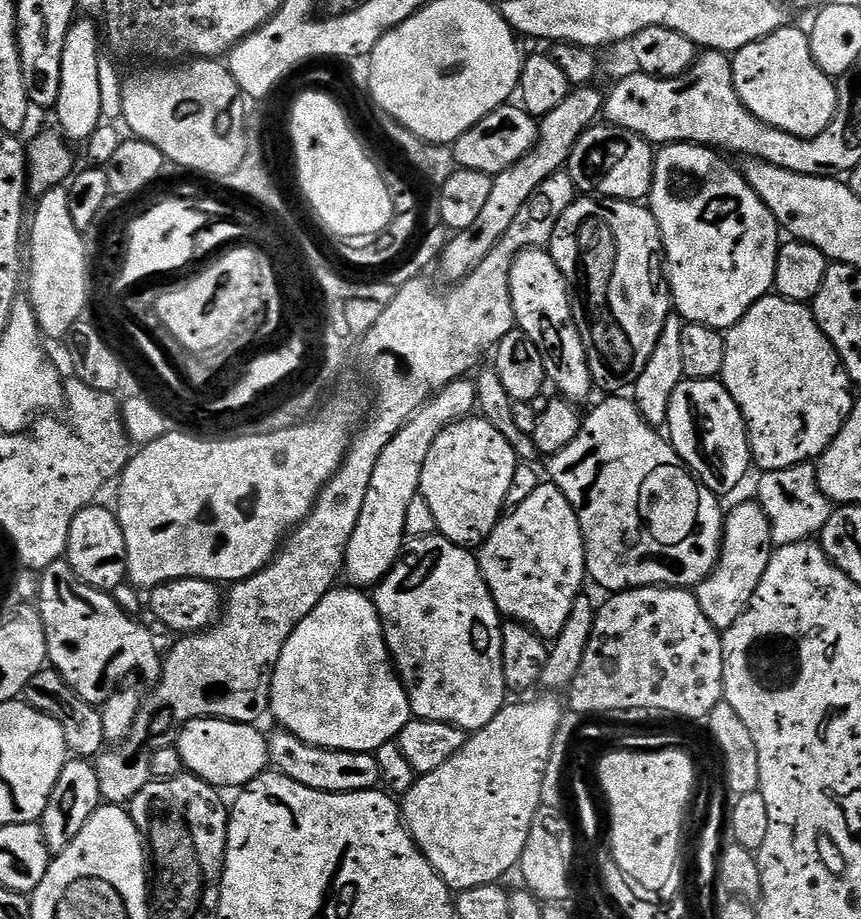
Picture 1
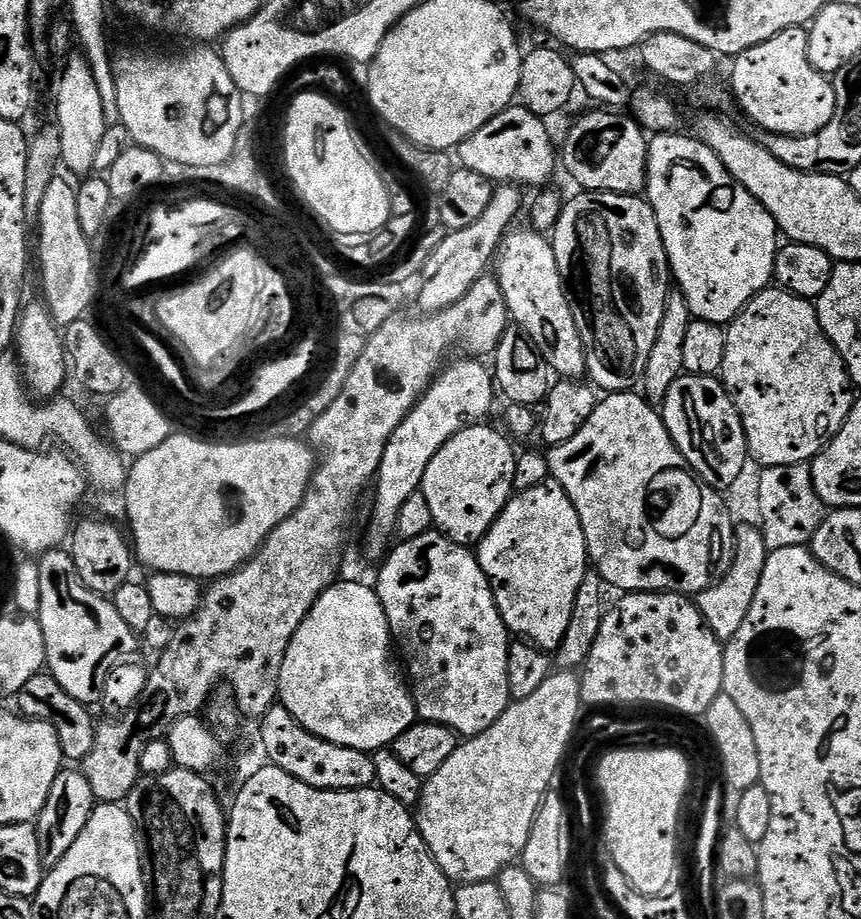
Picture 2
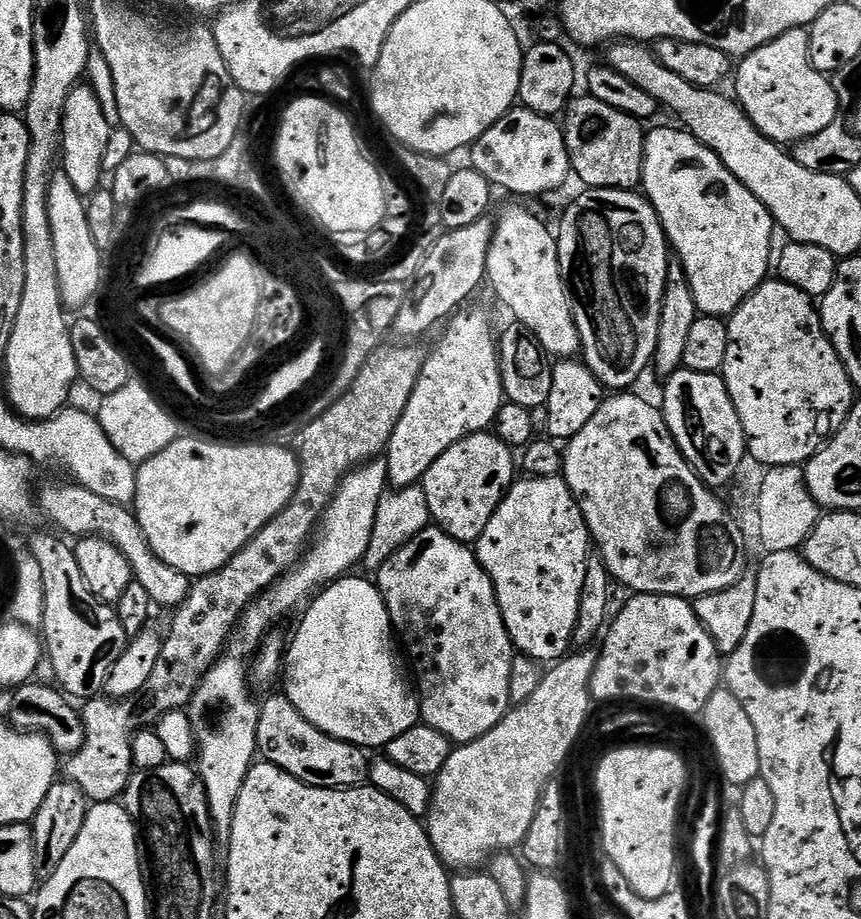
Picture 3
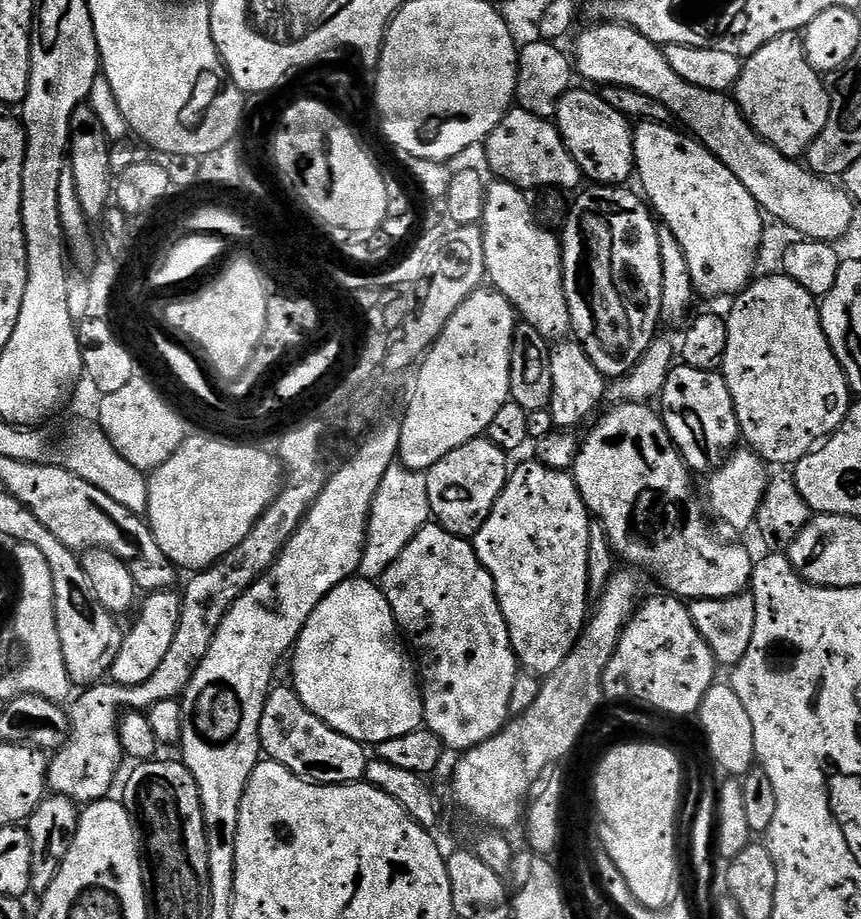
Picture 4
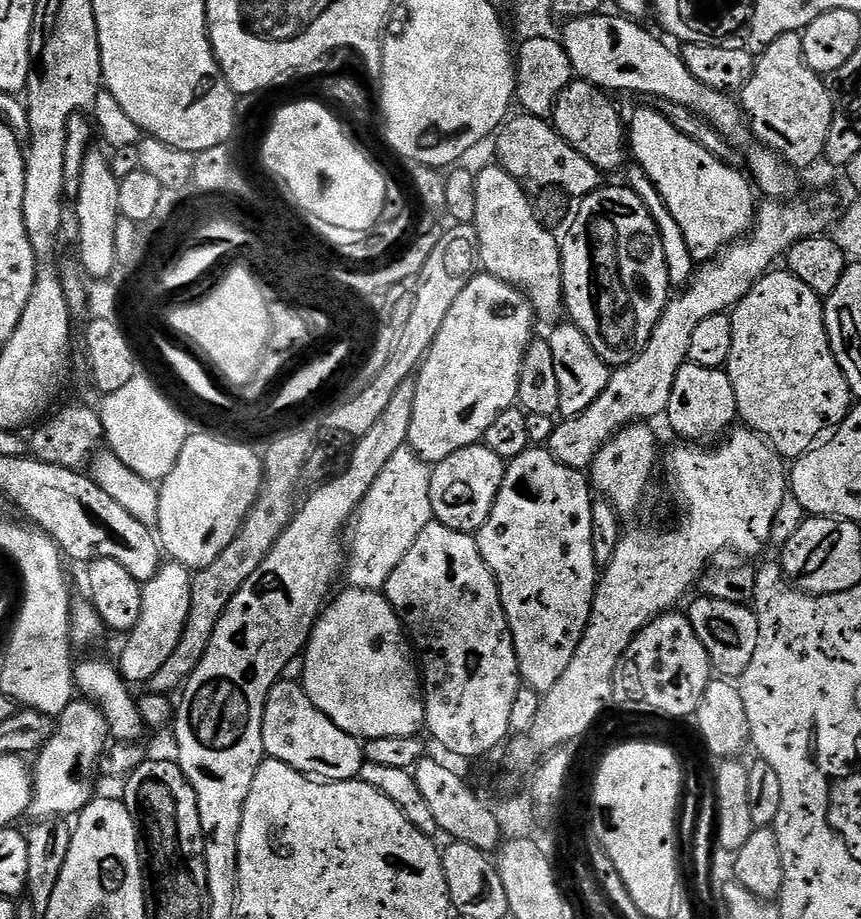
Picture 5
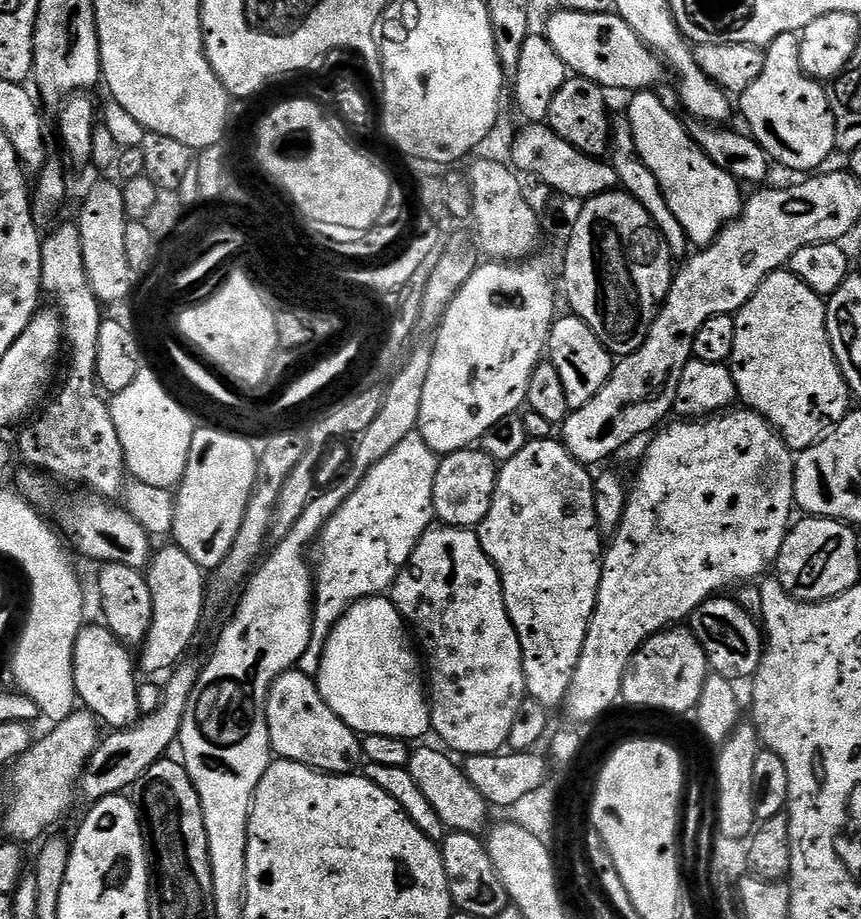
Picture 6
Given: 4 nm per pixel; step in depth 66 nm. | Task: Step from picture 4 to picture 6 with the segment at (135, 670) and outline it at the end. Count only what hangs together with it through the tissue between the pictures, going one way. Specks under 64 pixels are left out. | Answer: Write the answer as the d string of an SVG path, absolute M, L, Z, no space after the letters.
M169 546L157 547L153 551L146 575L154 602L154 614L148 637L138 648L138 668L141 673L168 674L189 655L188 647L200 628L200 618L206 611L206 572L197 566L190 554L186 554L181 548Z

